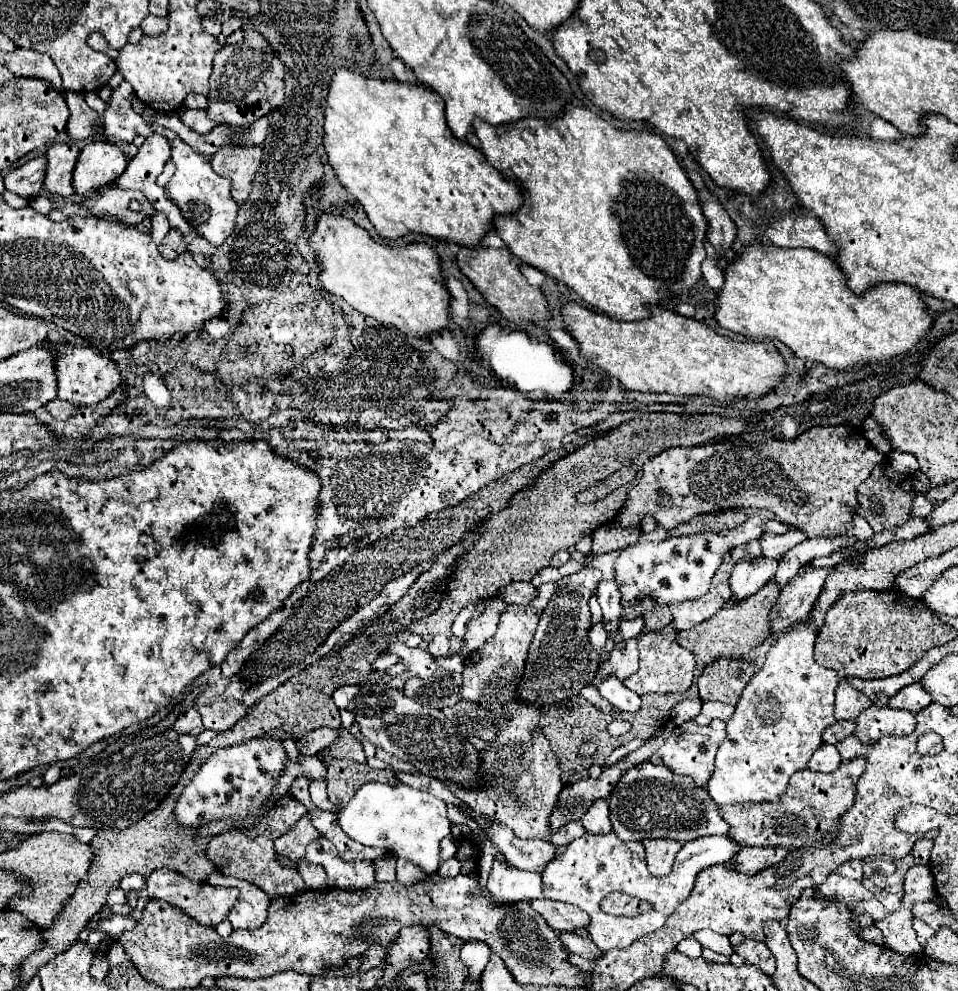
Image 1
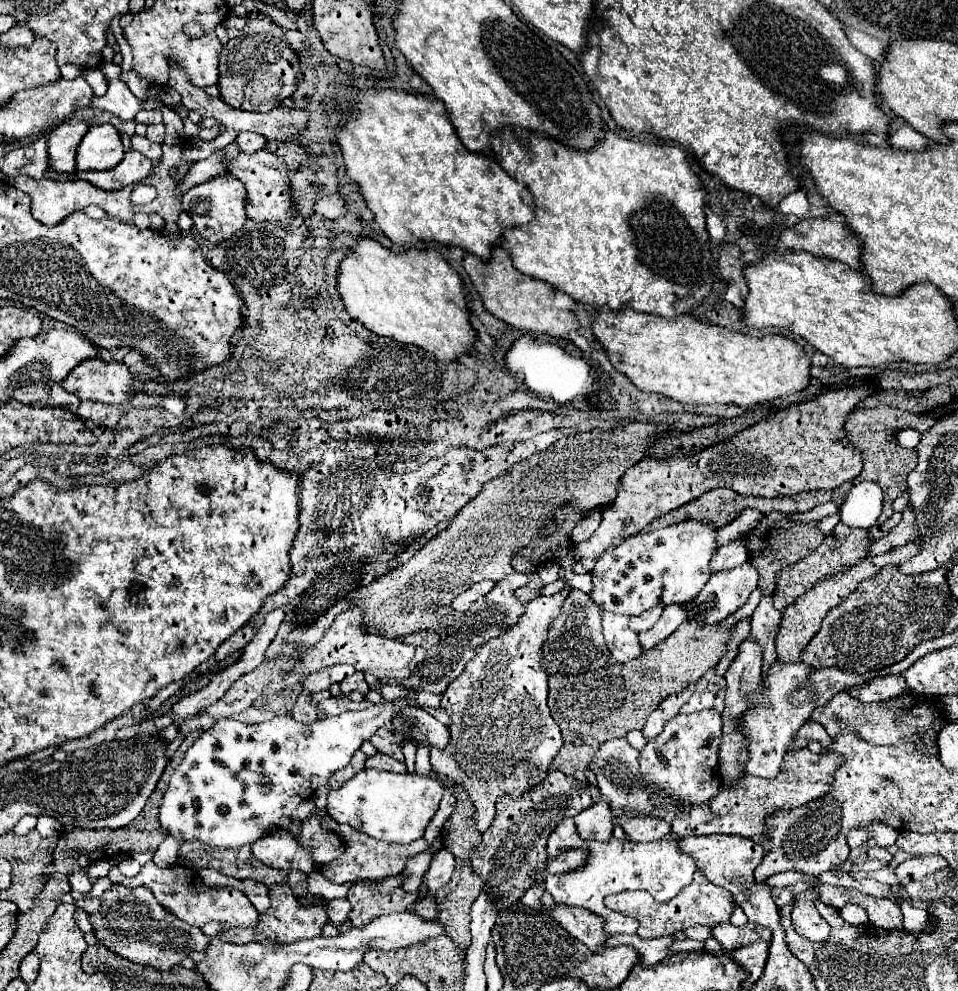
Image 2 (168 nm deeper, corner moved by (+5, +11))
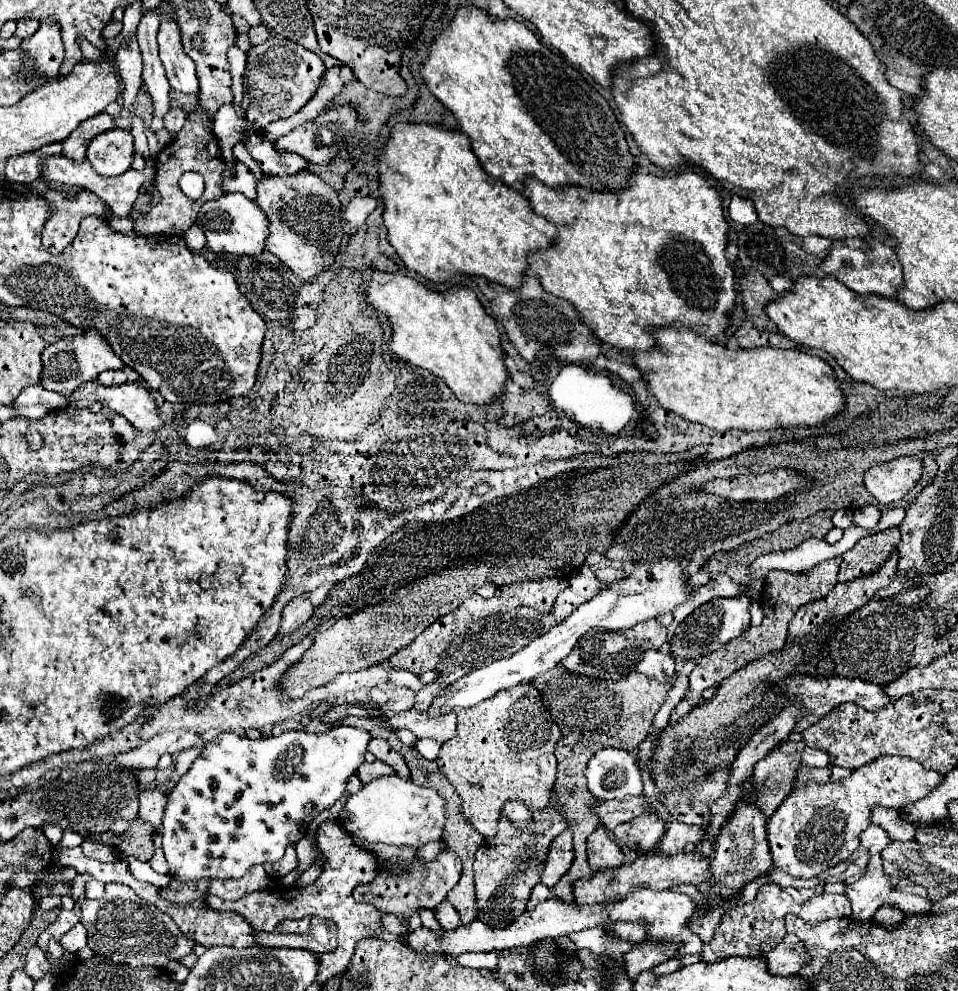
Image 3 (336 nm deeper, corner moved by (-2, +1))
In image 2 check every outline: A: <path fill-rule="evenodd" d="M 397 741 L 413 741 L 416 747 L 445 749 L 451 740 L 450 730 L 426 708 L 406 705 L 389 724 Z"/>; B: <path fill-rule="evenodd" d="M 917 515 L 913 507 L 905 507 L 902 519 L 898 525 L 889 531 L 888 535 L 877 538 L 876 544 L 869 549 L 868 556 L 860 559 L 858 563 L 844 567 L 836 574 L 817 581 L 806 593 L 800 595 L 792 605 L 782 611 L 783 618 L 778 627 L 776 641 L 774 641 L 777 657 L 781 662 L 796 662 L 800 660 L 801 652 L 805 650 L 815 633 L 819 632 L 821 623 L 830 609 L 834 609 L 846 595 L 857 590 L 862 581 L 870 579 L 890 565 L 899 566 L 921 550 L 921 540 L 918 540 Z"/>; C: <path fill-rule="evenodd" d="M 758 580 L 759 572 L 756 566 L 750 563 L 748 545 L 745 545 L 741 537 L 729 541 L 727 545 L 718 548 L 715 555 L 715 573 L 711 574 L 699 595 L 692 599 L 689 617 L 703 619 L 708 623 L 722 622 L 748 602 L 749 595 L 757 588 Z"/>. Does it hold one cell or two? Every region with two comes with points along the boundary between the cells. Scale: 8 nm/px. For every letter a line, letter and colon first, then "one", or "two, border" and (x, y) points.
A: one
B: two, border (917, 540), (894, 546), (880, 554), (868, 556)
C: two, border (749, 563), (741, 563), (737, 566), (718, 570), (715, 573)

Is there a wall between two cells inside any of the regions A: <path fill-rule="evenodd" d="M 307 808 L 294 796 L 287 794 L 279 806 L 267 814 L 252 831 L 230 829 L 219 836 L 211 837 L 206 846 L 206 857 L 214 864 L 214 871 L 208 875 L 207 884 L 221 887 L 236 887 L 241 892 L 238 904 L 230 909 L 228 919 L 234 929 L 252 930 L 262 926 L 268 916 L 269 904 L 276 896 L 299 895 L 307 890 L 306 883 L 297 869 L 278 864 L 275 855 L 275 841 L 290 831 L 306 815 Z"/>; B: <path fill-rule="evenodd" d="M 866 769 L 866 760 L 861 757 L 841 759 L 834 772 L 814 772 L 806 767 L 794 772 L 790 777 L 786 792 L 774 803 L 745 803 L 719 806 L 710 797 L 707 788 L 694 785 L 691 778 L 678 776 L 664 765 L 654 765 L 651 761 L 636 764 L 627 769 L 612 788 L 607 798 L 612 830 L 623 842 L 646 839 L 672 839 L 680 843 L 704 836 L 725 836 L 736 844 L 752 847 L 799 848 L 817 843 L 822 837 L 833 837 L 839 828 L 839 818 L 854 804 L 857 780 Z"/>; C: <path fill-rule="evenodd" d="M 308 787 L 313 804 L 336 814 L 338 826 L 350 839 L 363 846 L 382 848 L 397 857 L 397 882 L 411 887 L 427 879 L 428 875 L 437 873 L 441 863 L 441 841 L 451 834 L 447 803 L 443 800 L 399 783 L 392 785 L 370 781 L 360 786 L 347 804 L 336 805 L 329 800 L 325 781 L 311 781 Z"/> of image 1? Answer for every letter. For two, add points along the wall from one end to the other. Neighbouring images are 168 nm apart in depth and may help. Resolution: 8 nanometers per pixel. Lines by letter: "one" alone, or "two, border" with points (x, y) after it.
A: two, border (215, 869), (226, 875), (231, 875), (257, 885), (270, 899)
B: two, border (719, 806), (718, 811), (728, 825), (727, 834)
C: two, border (397, 858), (405, 857), (410, 859), (427, 875)

